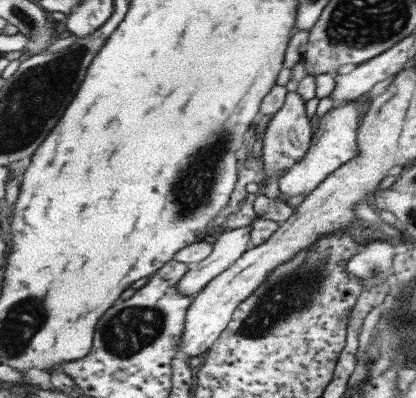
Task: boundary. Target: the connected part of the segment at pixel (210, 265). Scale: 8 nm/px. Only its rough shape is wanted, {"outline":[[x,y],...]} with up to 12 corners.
{"outline":[[261,218],[223,231],[177,286],[196,296],[248,249]]}

